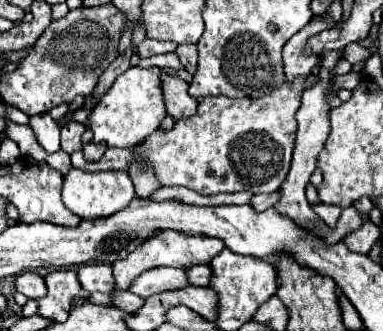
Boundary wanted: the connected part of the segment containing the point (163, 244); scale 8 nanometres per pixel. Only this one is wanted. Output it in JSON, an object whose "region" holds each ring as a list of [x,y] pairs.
{"region":[[[158,232],[152,240],[146,240],[136,252],[128,254],[126,260],[118,260],[114,268],[114,290],[128,290],[132,282],[150,268],[174,266],[174,268],[190,268],[192,264],[210,264],[210,260],[224,248],[222,240],[206,238],[206,236],[180,236],[178,232]]]}

